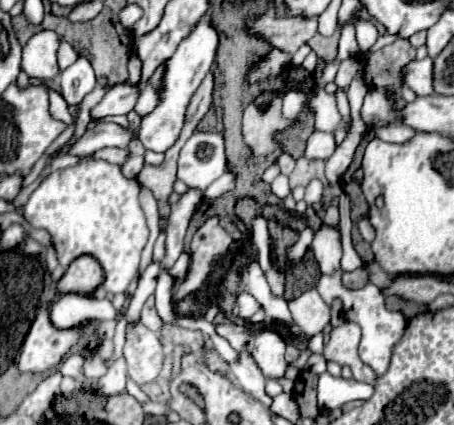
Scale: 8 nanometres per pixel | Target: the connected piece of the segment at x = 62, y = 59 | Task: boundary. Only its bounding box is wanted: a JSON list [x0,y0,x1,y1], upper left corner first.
[57,40,79,70]

